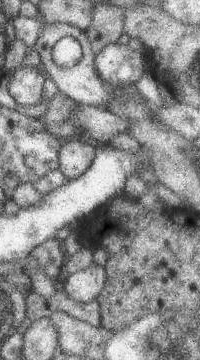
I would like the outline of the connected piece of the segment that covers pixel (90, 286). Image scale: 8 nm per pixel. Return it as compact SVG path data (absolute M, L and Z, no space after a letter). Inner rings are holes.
M92 263L87 268L76 270L72 275L64 275L60 287L69 298L86 303L101 297L105 281L105 270Z

